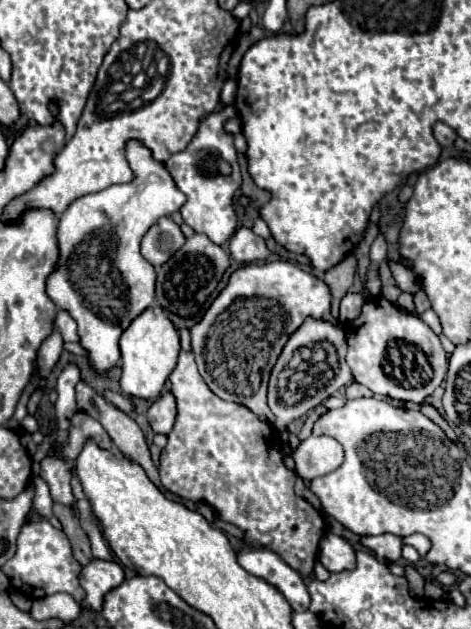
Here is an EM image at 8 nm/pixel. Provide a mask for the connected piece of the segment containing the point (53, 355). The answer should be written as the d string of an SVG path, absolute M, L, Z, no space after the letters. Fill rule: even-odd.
M53 329L53 335L43 341L43 345L37 353L37 359L41 359L41 363L37 363L37 367L41 367L41 379L47 379L47 375L51 373L51 369L59 361L61 351L63 351L63 339L61 339L59 331Z

